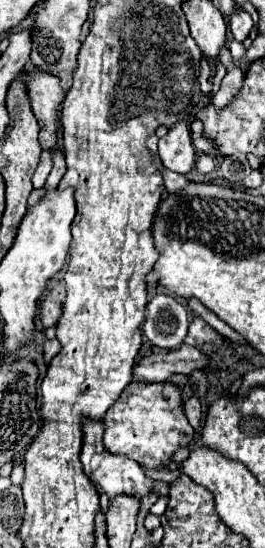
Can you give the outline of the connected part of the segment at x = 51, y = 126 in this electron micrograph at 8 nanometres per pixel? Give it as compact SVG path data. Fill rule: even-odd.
M28 67L24 69L24 75L26 75L26 91L30 97L30 105L40 125L38 141L42 149L54 151L58 147L56 111L62 105L66 91L60 87L58 77L54 77L52 73L42 73L42 69Z

